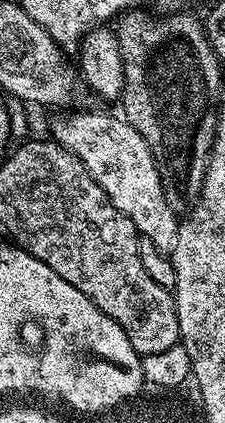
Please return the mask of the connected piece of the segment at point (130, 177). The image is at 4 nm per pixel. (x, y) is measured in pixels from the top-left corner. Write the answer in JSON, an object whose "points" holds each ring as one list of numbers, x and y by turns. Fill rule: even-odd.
{"points":[[74,112,71,116,62,116,54,124,53,139,57,140,92,174,108,194,112,206,120,210,136,226,139,236,148,238,161,252,173,253,176,234,180,223,170,209,167,193,162,187,156,162,140,134,121,115,109,116,106,112]]}

